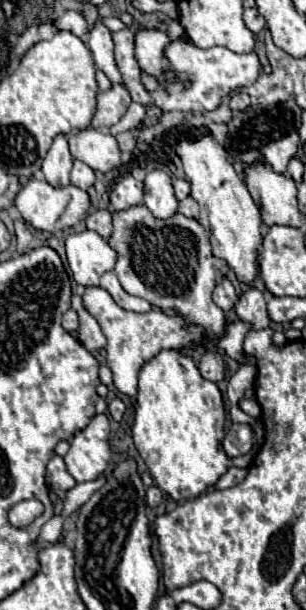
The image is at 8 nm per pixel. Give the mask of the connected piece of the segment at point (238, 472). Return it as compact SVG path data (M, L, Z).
M230 467L218 481L216 481L216 489L228 489L238 485L242 479L246 477L246 469L238 469L238 467Z

